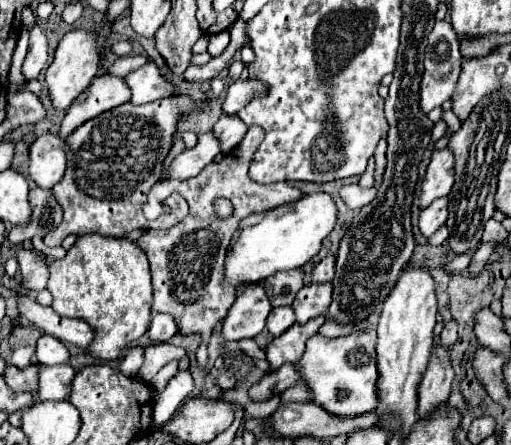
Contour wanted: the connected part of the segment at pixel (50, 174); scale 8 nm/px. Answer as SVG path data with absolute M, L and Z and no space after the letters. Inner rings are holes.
M57 133L39 135L29 147L29 175L45 189L53 189L65 175L69 145Z

